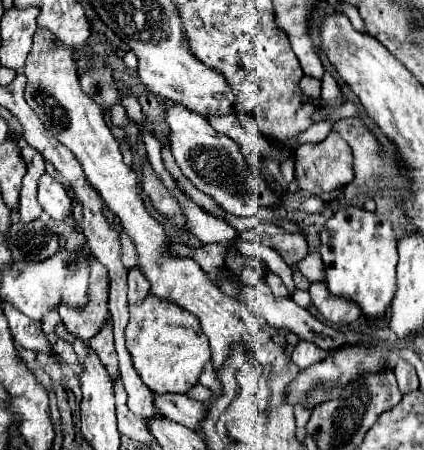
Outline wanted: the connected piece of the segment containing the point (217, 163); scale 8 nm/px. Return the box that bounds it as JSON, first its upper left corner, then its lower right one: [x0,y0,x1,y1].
[163,104,281,216]

